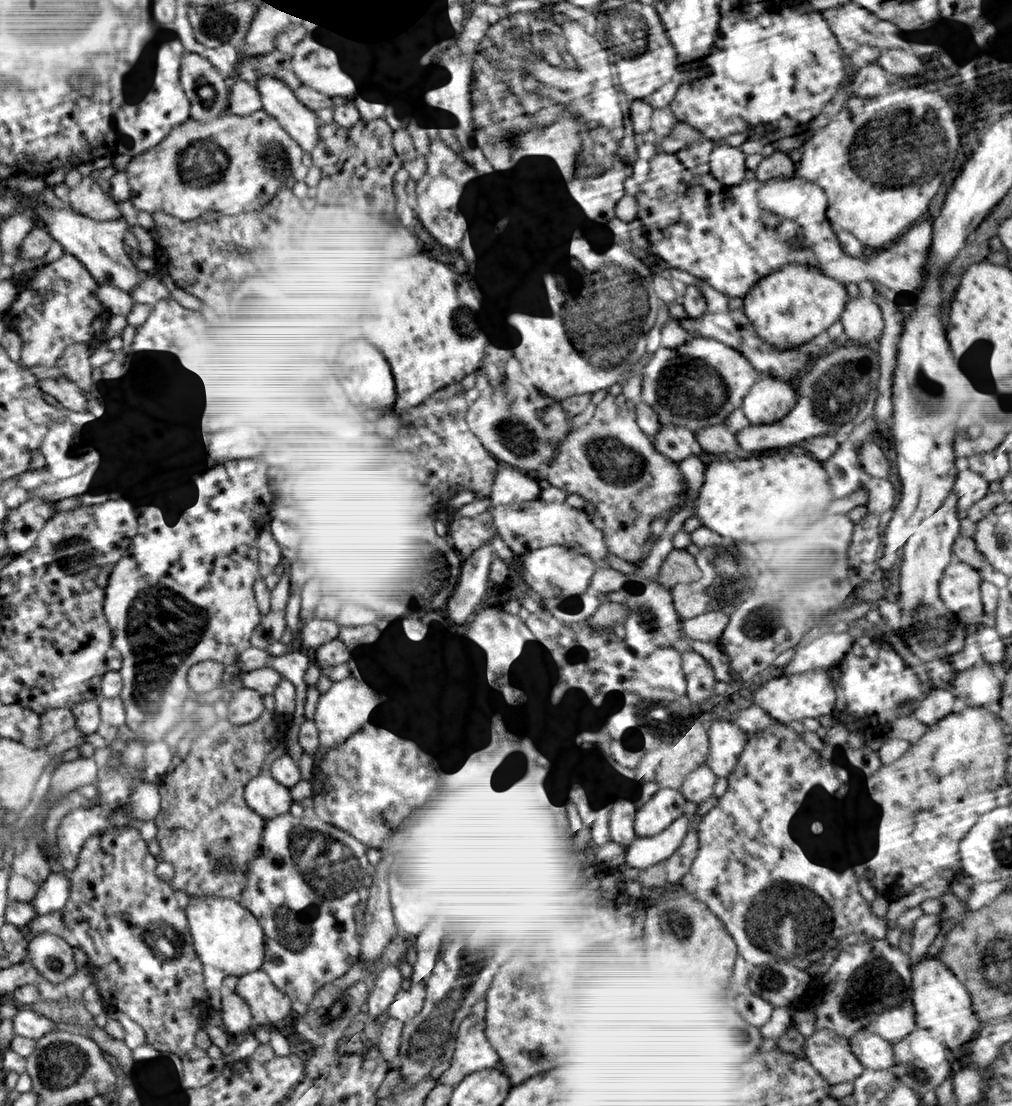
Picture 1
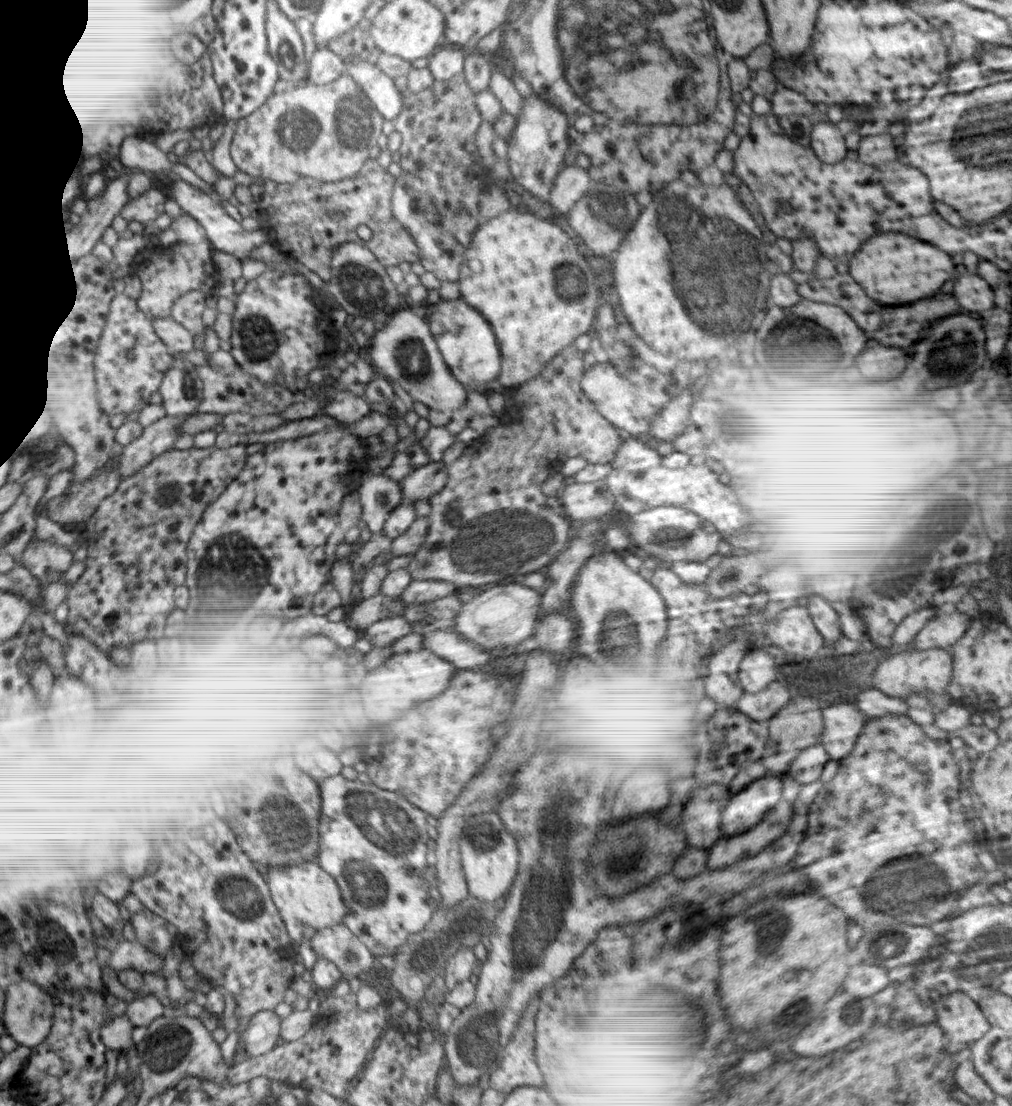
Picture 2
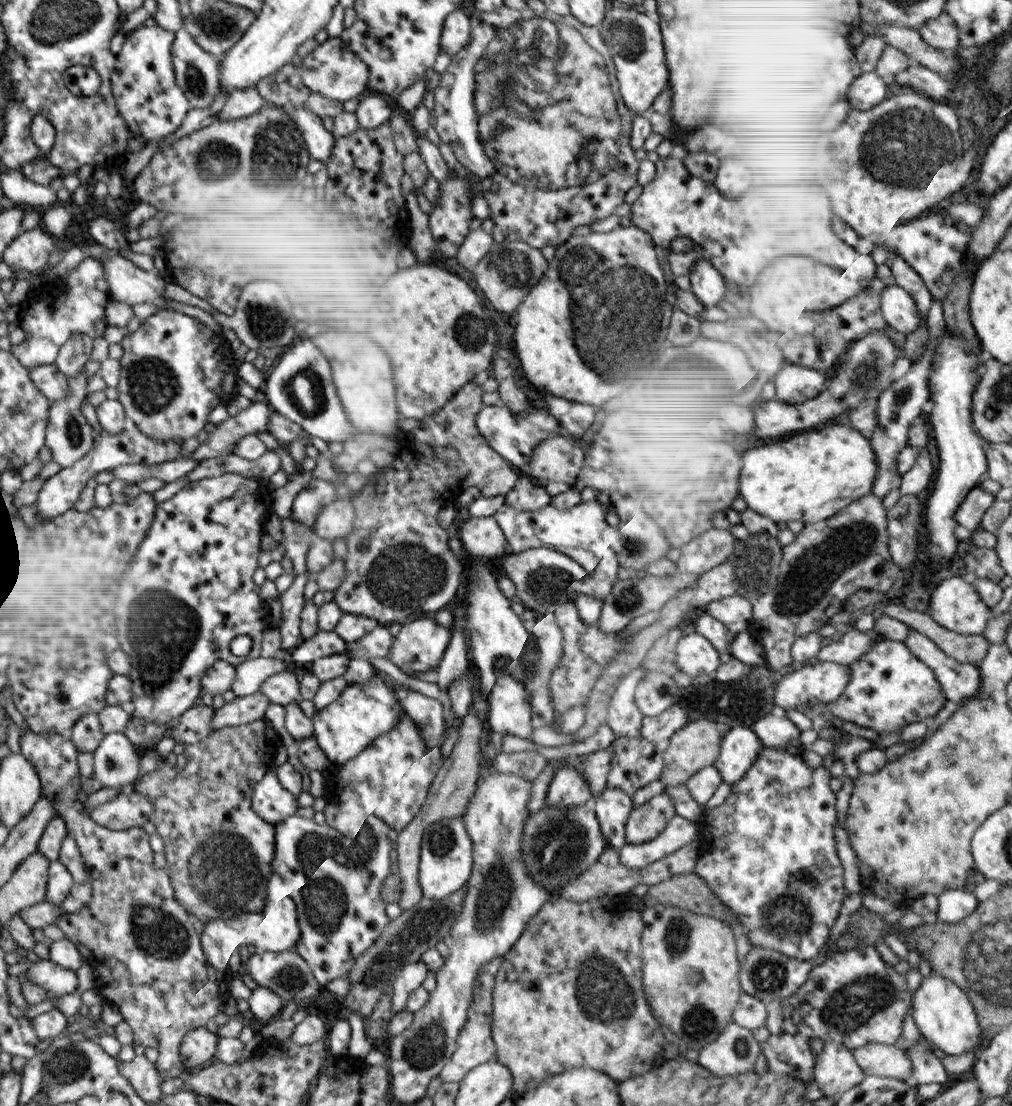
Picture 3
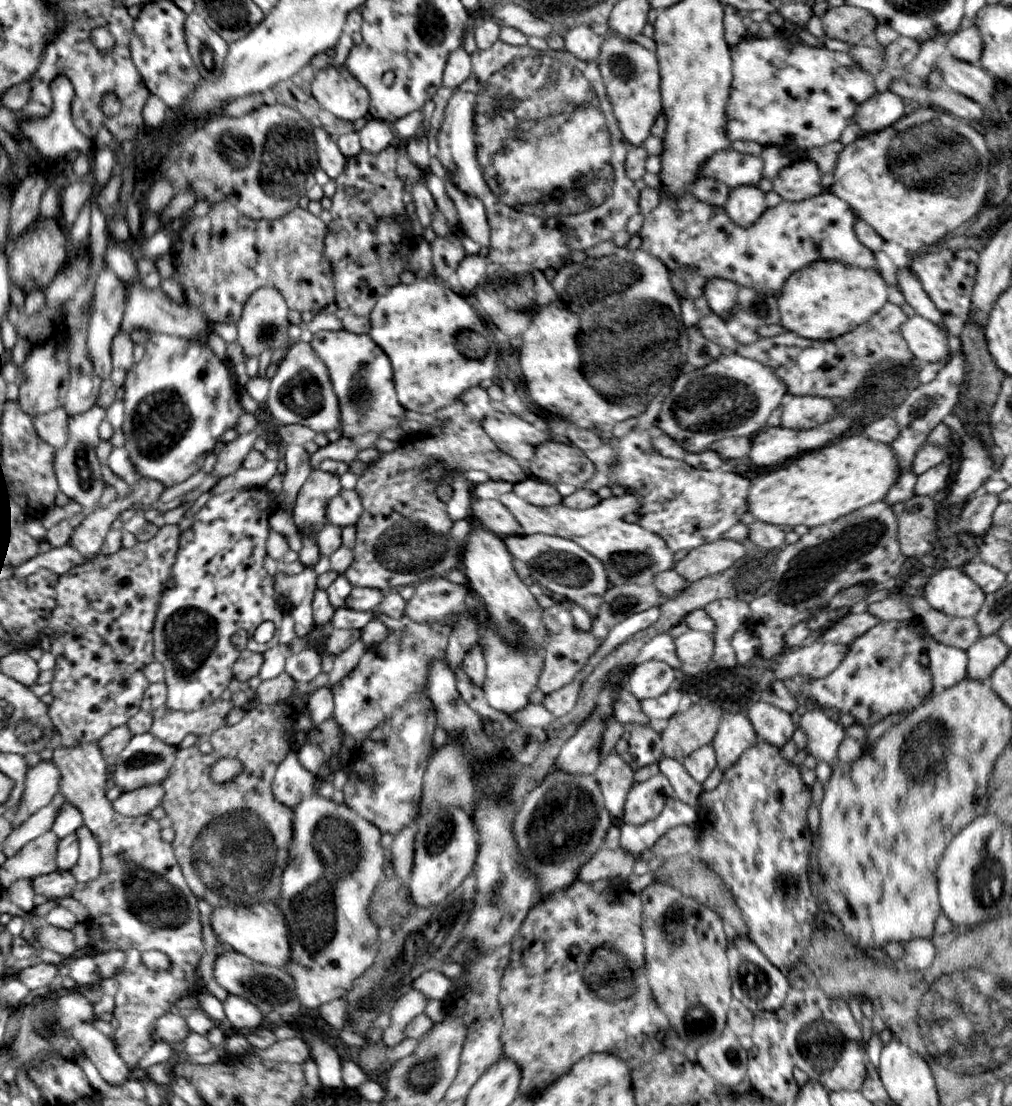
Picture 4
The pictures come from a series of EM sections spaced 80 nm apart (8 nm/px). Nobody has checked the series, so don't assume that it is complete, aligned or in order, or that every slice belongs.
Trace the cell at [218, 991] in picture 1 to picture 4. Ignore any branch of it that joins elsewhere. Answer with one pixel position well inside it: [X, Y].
[260, 933]

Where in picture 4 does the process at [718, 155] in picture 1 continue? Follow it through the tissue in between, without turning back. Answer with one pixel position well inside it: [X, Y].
[746, 204]

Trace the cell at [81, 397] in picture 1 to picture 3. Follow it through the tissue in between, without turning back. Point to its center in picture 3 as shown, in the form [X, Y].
[50, 379]

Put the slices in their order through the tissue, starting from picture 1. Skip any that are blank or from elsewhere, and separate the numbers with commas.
1, 2, 3, 4

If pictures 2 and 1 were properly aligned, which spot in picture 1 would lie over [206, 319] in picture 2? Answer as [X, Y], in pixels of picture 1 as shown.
[92, 366]

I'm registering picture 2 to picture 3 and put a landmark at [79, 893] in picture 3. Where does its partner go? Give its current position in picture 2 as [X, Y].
[155, 857]

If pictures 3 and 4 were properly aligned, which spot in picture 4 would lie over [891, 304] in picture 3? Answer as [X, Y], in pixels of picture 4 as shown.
[903, 328]

